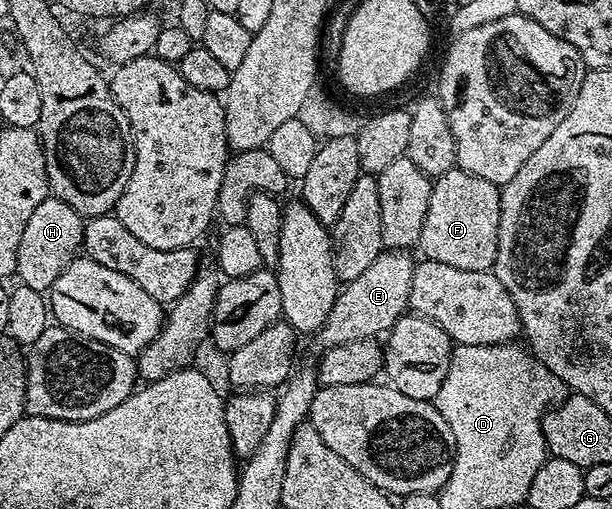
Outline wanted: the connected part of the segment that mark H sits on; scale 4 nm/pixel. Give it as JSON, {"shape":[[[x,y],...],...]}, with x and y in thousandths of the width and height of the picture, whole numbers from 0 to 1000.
{"shape":[[[93,387],[64,389],[29,491],[28,546],[34,558],[49,562],[67,576],[80,574],[82,562],[111,528],[111,521],[129,499],[137,477],[137,430],[119,403]]]}

